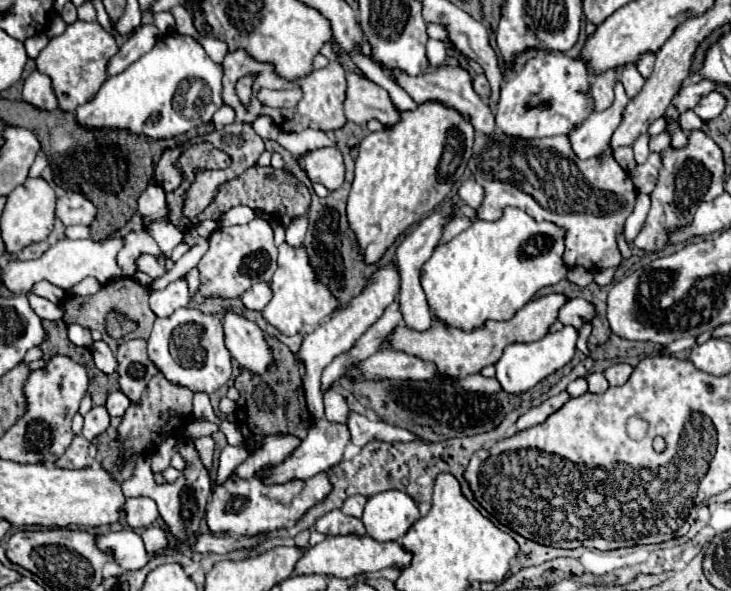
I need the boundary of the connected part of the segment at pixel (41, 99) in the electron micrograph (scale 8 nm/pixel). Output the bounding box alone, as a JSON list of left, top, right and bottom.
[23,71,57,109]

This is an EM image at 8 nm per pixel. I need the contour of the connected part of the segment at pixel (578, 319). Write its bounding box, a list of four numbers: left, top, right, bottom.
[559,299,593,329]

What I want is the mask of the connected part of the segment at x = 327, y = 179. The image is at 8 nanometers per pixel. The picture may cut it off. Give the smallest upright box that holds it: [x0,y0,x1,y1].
[303,147,345,191]

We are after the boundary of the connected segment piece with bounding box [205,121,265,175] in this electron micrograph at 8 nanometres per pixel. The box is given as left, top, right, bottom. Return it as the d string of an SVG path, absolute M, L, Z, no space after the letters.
M241 121L215 129L209 135L205 135L205 139L209 139L209 143L213 143L217 149L225 151L231 157L233 171L237 171L237 175L253 167L259 155L265 151L263 139L253 131L249 123Z

